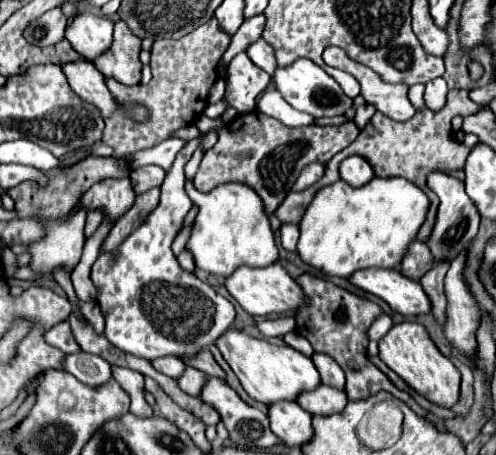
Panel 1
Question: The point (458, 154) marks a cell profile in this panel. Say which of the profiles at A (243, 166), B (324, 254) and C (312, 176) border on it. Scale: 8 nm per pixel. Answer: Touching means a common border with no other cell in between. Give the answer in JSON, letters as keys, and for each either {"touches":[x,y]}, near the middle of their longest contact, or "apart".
{"A":{"touches":[344,148]},"B":{"touches":[402,178]},"C":{"touches":[314,183]}}

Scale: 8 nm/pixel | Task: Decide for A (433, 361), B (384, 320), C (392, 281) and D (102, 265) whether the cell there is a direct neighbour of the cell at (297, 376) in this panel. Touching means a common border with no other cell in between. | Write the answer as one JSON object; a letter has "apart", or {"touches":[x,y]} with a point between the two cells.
{"A":"apart","B":"apart","C":"apart","D":{"touches":[222,333]}}

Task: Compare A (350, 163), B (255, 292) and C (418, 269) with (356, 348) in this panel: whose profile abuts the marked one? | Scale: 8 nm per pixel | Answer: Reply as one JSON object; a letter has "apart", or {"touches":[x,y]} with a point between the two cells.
{"A":"apart","B":{"touches":[301,294]},"C":"apart"}

